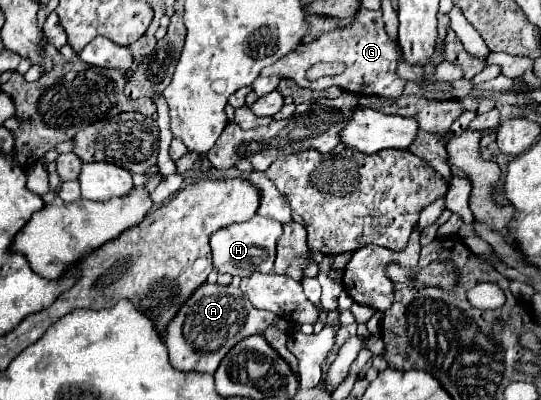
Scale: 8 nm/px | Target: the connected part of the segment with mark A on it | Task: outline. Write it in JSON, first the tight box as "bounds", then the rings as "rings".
{"bounds":[165,282,295,374],"rings":[[[203,282],[201,286],[195,288],[195,292],[179,308],[179,312],[167,326],[165,338],[167,338],[171,364],[183,372],[197,370],[197,372],[213,374],[219,362],[223,360],[223,354],[227,354],[227,350],[235,346],[239,338],[261,334],[269,324],[275,324],[279,330],[287,334],[293,332],[295,328],[295,324],[289,318],[277,318],[267,310],[257,310],[255,306],[251,306],[251,302],[247,302],[245,294],[239,288],[231,284],[221,286],[217,282],[215,284]]]}

